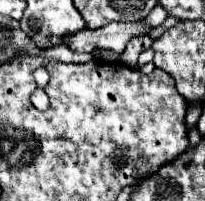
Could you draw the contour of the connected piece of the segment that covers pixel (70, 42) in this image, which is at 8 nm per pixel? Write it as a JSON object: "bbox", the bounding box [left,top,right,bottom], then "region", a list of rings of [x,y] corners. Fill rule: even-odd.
{"bbox":[62,23,150,55],"region":[[[108,23],[98,29],[82,29],[76,35],[66,35],[62,43],[74,53],[90,53],[92,49],[109,49],[119,55],[124,52],[124,45],[134,35],[150,33],[142,23]]]}

